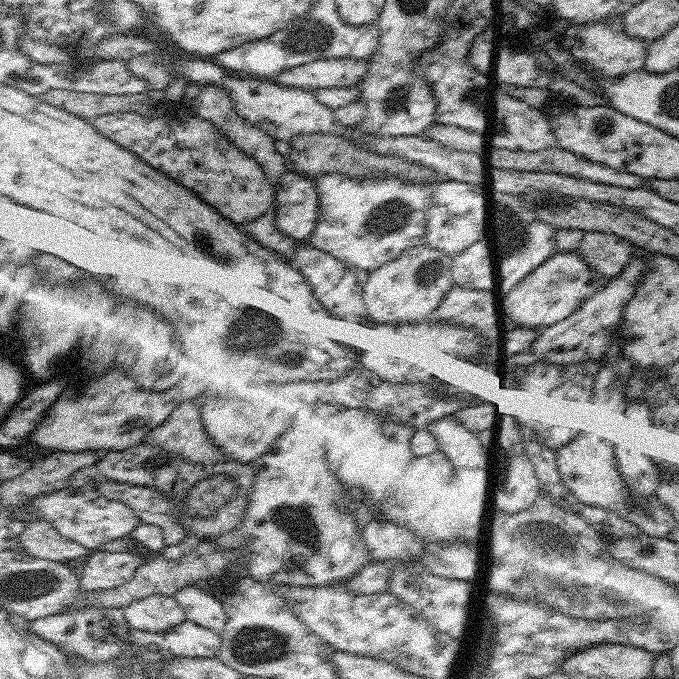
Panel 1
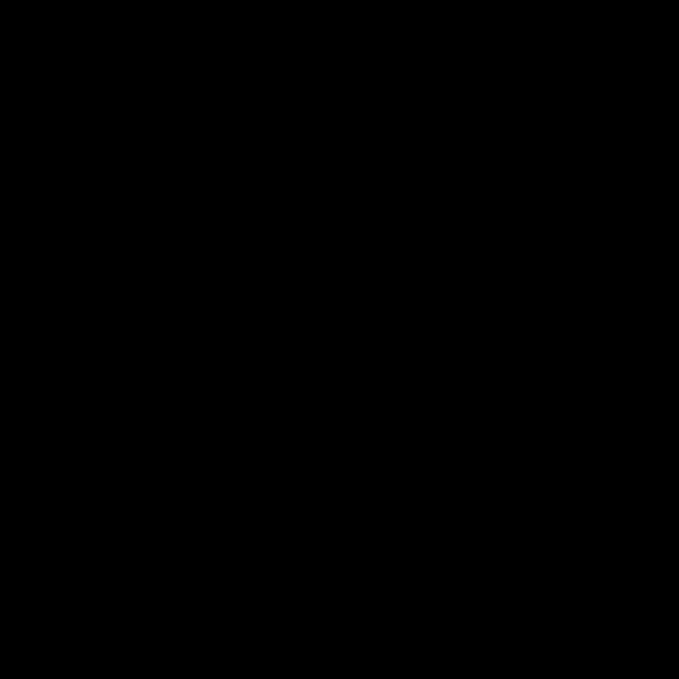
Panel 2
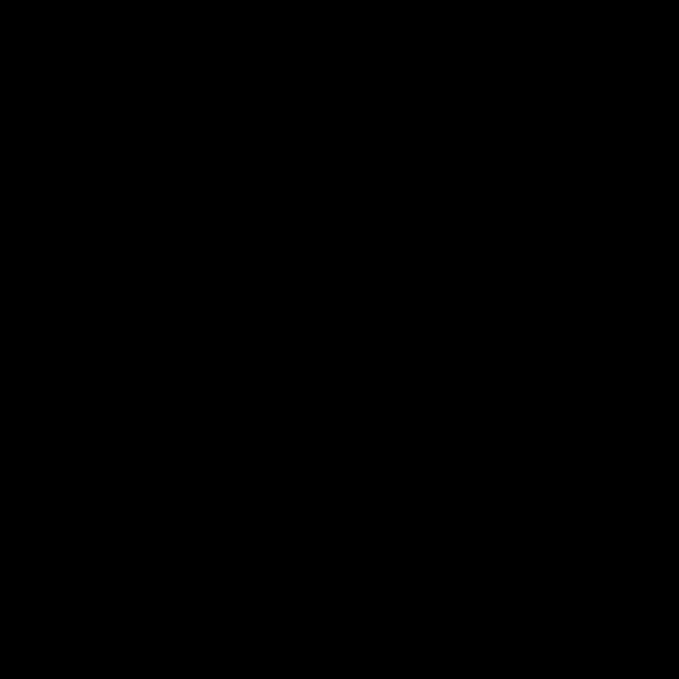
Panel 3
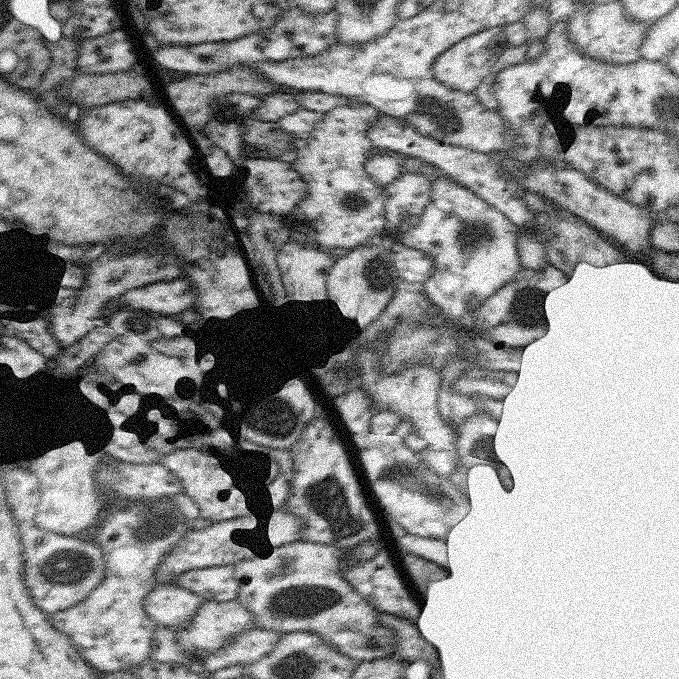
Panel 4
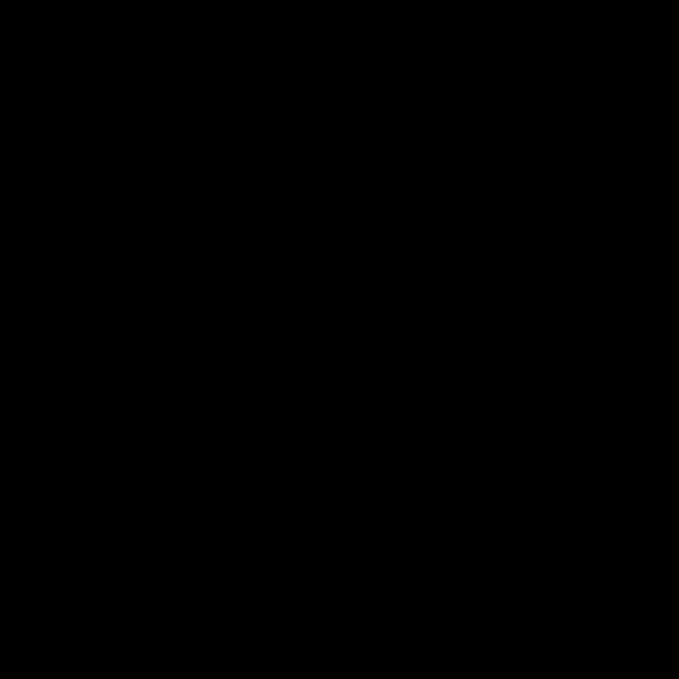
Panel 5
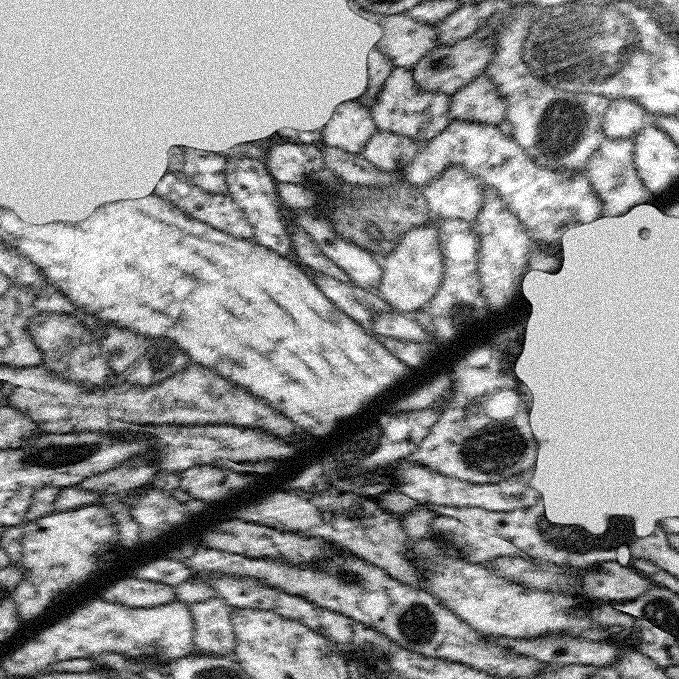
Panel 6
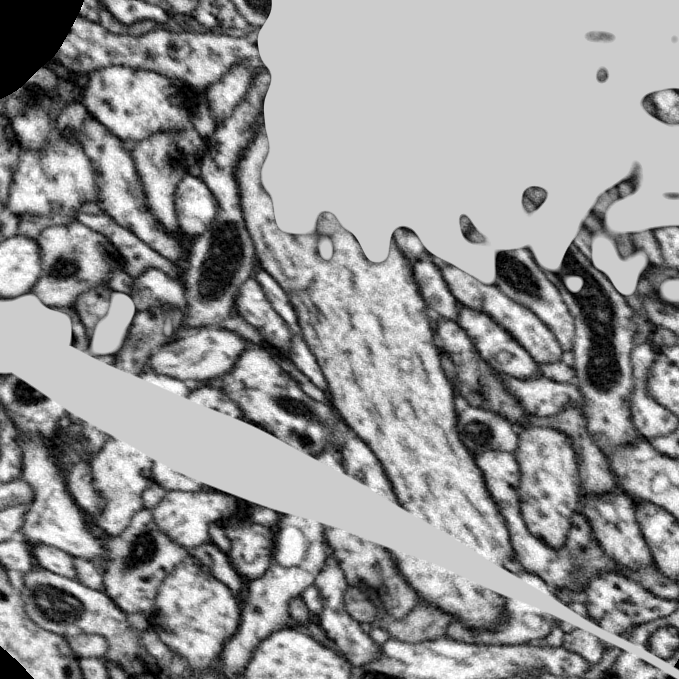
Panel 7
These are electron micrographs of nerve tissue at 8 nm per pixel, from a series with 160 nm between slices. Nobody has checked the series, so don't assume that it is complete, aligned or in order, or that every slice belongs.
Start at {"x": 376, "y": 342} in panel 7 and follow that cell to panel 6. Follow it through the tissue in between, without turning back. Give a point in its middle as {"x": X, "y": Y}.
{"x": 264, "y": 319}

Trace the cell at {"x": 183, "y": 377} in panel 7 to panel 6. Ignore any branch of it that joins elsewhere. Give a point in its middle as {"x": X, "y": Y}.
{"x": 413, "y": 274}

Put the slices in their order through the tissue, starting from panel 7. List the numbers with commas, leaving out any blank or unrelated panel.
7, 6, 1, 4

